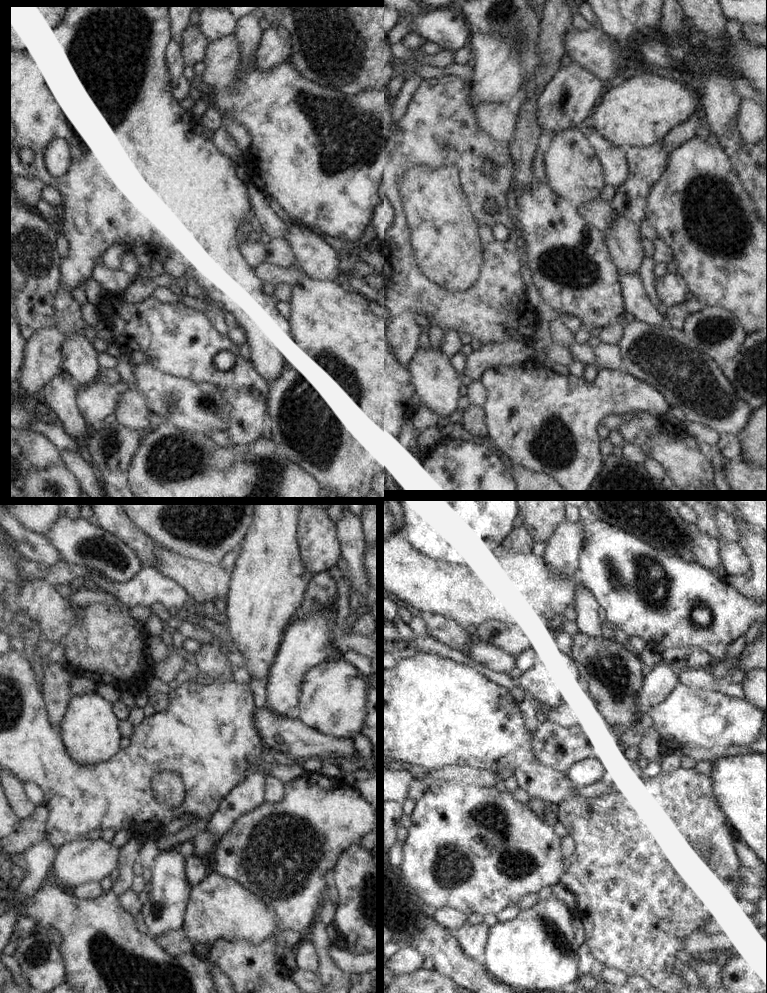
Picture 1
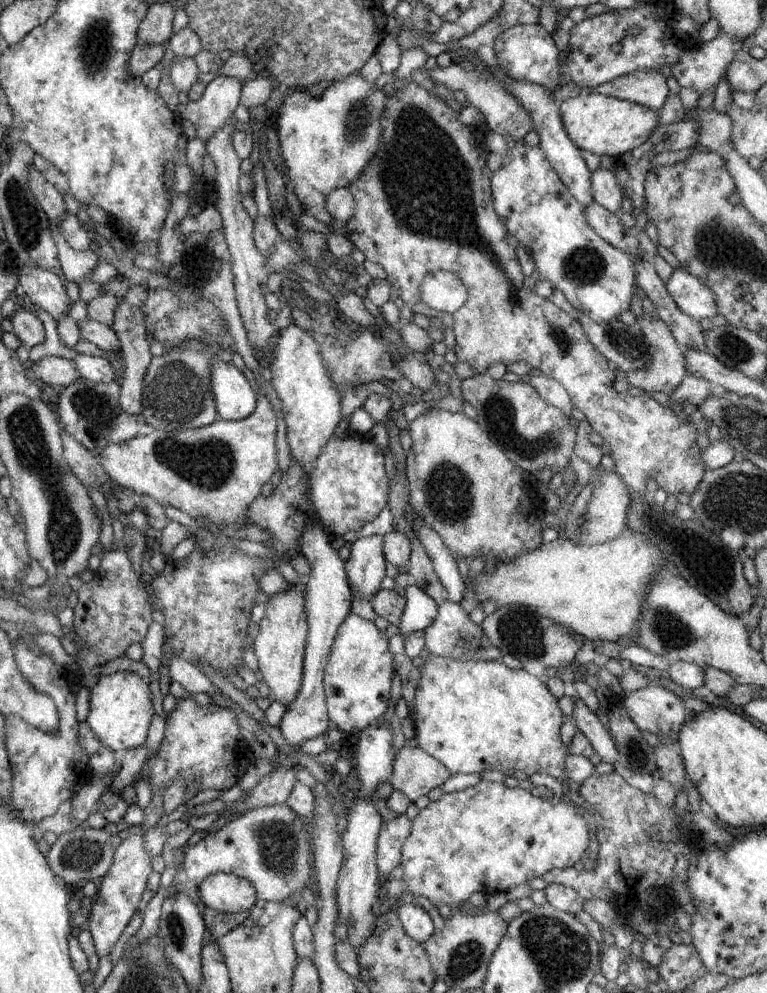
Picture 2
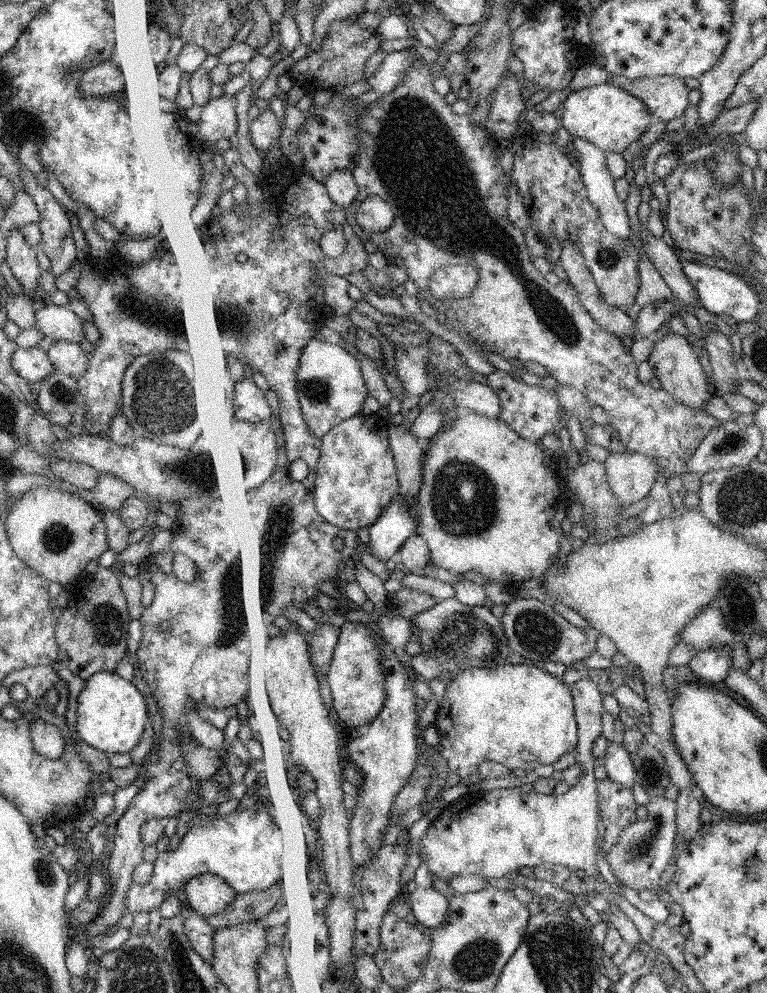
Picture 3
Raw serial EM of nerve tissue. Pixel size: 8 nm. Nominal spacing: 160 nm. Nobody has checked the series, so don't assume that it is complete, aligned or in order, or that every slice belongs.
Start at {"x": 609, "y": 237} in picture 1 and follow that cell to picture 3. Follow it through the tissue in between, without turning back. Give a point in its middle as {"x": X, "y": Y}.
{"x": 677, "y": 364}

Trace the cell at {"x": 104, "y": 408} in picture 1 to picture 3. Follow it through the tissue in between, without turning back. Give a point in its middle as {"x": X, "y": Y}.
{"x": 34, "y": 365}

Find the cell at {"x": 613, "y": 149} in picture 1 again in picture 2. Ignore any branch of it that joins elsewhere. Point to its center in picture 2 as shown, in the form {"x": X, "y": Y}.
{"x": 605, "y": 186}

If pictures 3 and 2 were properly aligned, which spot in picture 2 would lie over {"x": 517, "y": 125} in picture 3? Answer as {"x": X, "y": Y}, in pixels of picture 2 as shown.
{"x": 501, "y": 128}

